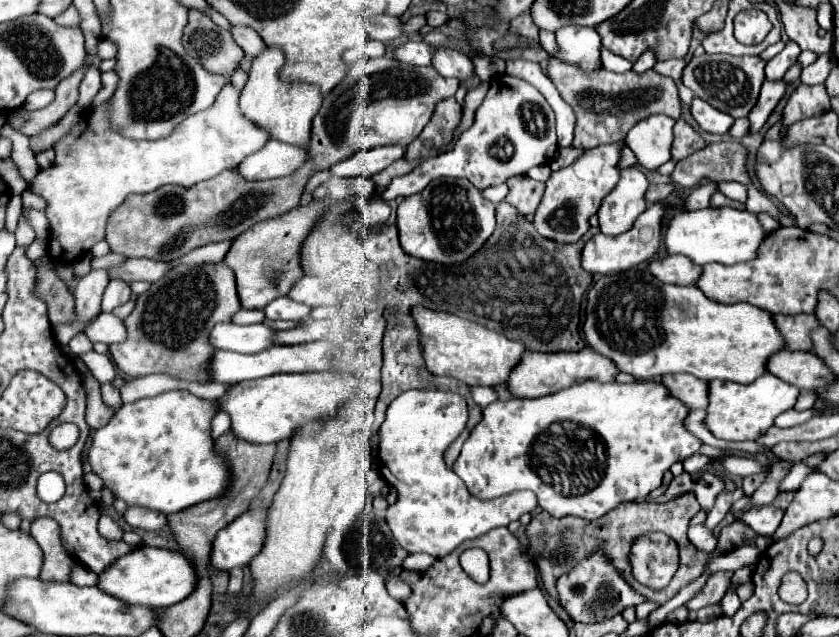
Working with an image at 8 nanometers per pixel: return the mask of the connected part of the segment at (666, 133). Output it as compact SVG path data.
M654 114L638 122L624 138L626 146L636 154L638 164L646 170L656 170L670 160L672 128L674 118L664 114Z

